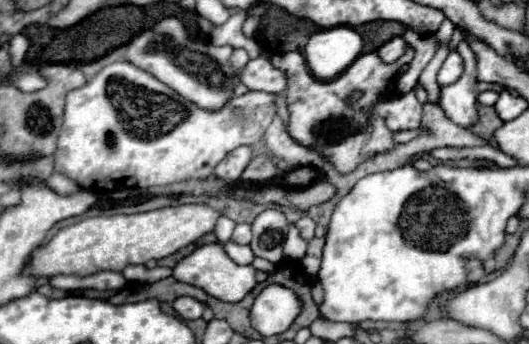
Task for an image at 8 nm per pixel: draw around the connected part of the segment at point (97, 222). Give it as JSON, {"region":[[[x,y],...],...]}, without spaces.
{"region":[[[179,205],[135,215],[89,217],[71,227],[63,227],[47,245],[35,249],[27,273],[35,277],[91,275],[97,271],[123,271],[127,265],[143,265],[149,259],[169,257],[213,231],[221,209],[211,205]]]}

